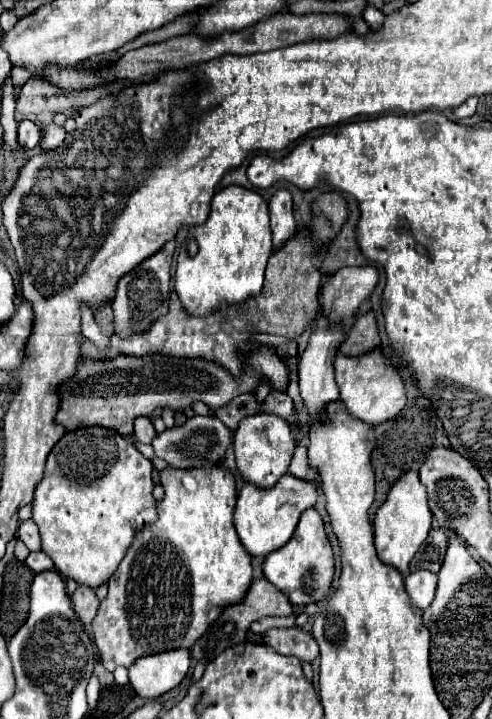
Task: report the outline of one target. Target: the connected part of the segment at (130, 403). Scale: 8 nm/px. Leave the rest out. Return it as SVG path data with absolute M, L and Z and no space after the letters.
M245 341L239 345L239 351L245 351L239 377L233 377L215 361L175 359L169 355L121 355L113 361L81 361L73 381L61 387L61 409L57 413L57 421L65 425L67 431L101 425L127 437L133 431L135 417L151 415L163 407L183 411L191 405L191 401L203 401L211 409L219 409L225 407L235 395L255 393L263 379L273 391L287 391L287 367L277 355L275 347L267 347L257 341Z

